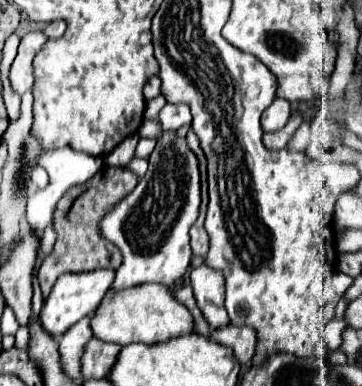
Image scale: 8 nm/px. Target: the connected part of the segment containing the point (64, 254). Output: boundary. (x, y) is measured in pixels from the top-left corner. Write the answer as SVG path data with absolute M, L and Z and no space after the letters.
M105 167L99 173L95 173L85 185L71 187L63 199L57 205L53 227L57 231L57 243L43 261L37 279L43 289L43 295L47 295L63 273L79 273L79 271L97 271L97 269L113 269L123 261L121 251L111 243L105 241L105 237L99 233L99 221L109 213L125 195L129 195L137 185L137 177L131 171L125 171L123 167Z

